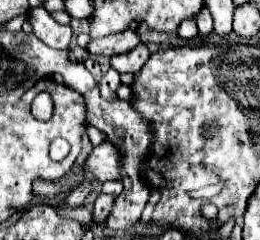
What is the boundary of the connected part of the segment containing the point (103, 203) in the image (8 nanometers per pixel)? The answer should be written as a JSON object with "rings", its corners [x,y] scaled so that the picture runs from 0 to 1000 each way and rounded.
{"rings":[[[385,808],[377,817],[377,833],[369,833],[369,850],[362,850],[362,883],[354,883],[354,917],[369,925],[369,933],[400,933],[408,925],[408,908],[415,908],[415,892],[423,892],[423,875],[431,875],[431,858],[438,858],[438,817],[423,817],[423,808]]]}

